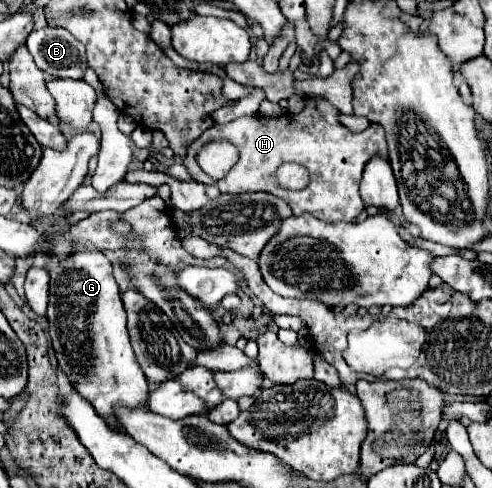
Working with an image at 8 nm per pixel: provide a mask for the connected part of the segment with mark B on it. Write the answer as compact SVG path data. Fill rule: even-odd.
M35 29L27 39L37 67L55 79L83 79L87 69L85 47L65 29Z

